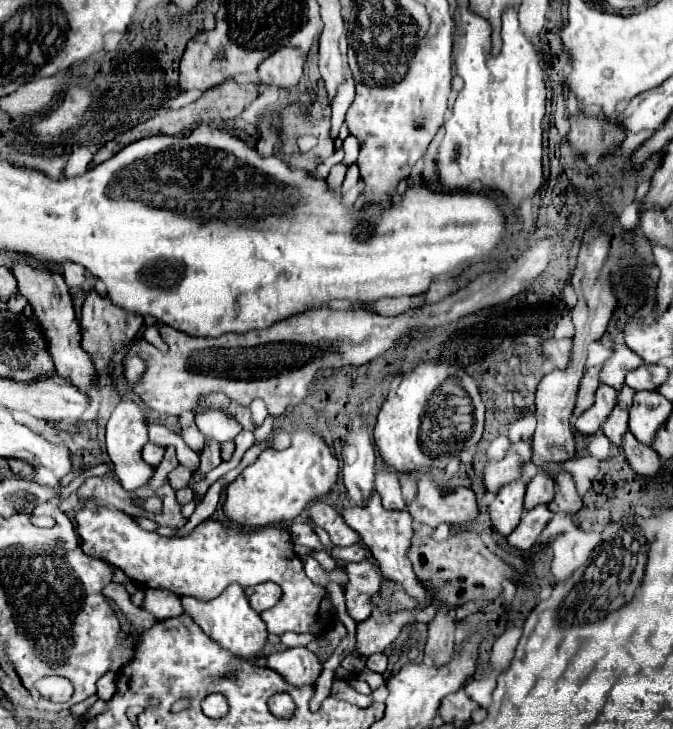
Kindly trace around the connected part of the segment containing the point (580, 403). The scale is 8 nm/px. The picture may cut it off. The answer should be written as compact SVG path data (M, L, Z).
M590 367L584 377L582 377L582 383L580 383L580 391L578 391L578 399L576 399L576 407L574 407L574 415L582 415L592 403L594 403L594 393L600 385L598 381L598 373L600 373L602 367Z

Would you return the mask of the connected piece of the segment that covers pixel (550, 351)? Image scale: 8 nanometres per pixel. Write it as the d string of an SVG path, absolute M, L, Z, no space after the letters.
M548 339L542 345L544 355L552 357L558 369L566 369L572 361L572 339Z

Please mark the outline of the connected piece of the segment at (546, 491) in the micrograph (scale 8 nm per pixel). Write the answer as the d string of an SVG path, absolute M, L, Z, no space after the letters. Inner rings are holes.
M538 471L538 475L526 487L524 507L530 511L536 505L542 505L542 503L548 505L552 499L554 499L554 481L546 473Z

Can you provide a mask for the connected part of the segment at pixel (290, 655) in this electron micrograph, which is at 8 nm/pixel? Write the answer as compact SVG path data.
M294 647L268 657L267 666L284 677L292 687L314 685L322 673L322 663L306 647Z

